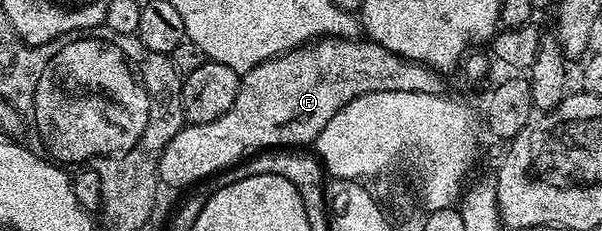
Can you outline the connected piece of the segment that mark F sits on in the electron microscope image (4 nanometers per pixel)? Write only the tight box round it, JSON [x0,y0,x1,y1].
[157,38,446,186]

